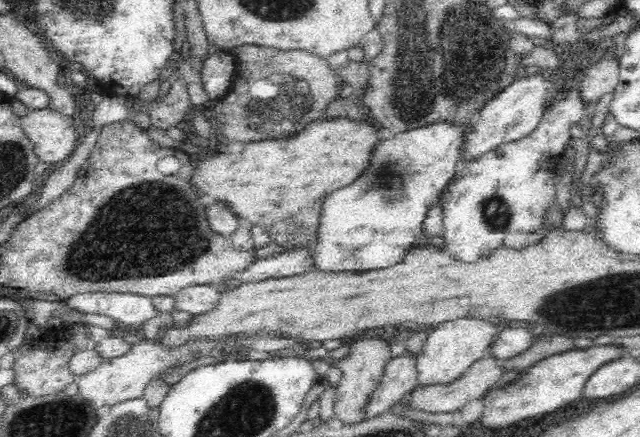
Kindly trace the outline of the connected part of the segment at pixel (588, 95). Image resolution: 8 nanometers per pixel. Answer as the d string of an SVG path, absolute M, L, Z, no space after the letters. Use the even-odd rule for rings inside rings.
M612 50L604 52L582 77L580 89L583 100L596 103L607 92L614 92L619 83L619 72L620 59Z

